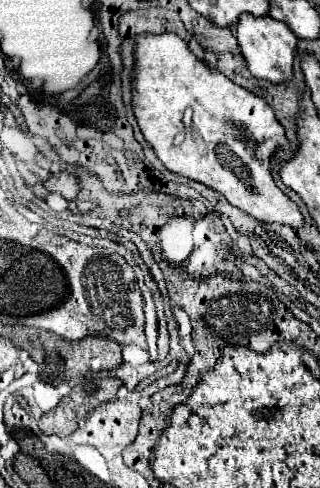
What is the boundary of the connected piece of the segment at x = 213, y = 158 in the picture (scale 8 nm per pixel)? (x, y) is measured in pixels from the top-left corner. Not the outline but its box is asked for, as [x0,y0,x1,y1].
[134,34,302,228]

